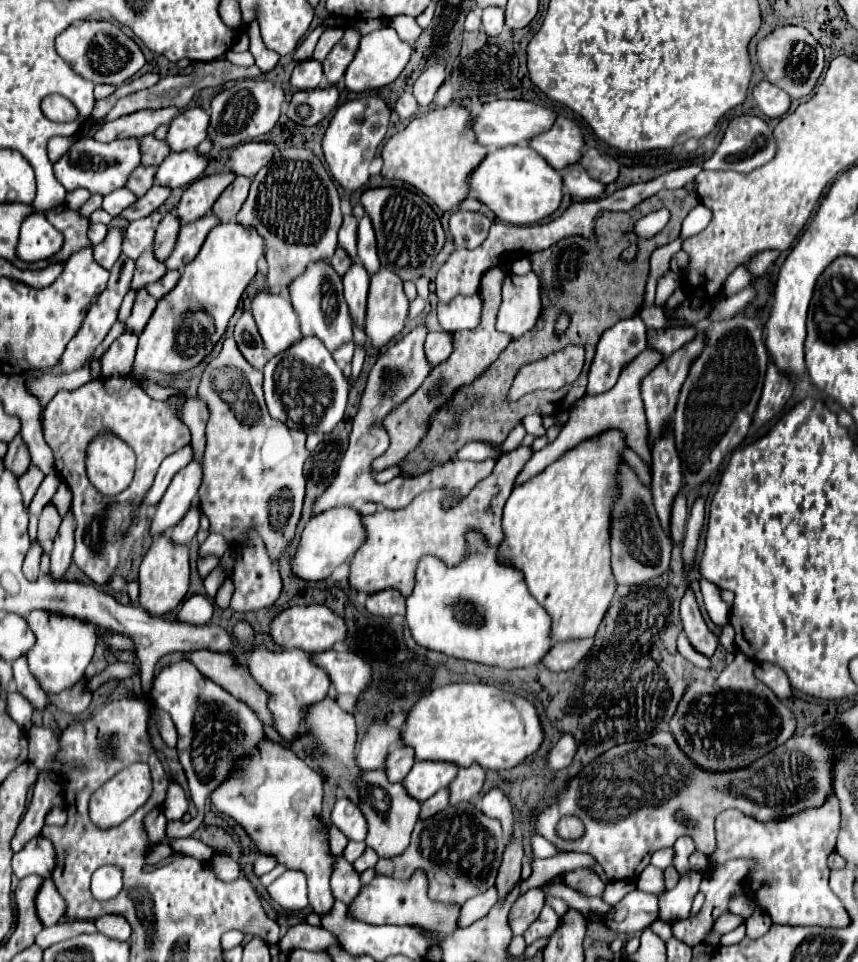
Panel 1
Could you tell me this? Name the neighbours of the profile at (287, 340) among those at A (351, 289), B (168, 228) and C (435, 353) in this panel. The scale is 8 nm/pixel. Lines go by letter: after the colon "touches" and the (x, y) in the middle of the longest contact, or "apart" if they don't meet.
A: apart
B: apart
C: apart

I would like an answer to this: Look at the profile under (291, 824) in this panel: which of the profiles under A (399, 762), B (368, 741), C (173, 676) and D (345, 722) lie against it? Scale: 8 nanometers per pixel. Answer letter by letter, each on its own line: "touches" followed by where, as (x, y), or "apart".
A: apart
B: apart
C: touches (252, 749)
D: touches (318, 770)

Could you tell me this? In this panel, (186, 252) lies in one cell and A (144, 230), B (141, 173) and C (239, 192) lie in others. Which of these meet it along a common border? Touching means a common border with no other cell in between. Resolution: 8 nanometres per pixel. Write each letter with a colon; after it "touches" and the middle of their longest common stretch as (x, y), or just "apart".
A: apart
B: apart
C: touches (215, 217)

